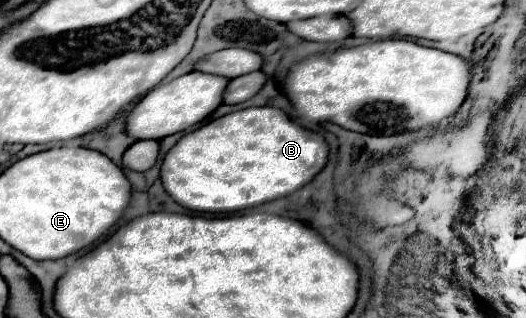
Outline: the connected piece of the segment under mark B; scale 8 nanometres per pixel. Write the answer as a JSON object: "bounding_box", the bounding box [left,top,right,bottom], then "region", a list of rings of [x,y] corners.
{"bounding_box":[161,107,329,213],"region":[[[247,107],[185,133],[161,163],[165,191],[185,209],[235,213],[307,185],[327,161],[329,149],[319,133],[295,125],[277,107]]]}

